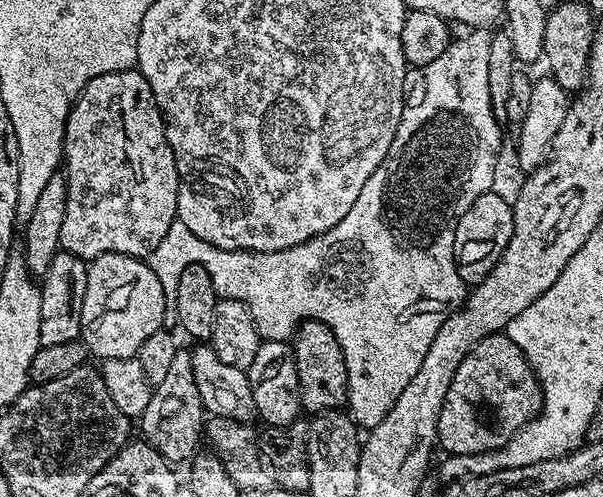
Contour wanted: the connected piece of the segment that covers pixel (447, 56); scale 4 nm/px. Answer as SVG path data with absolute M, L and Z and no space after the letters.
M470 31L467 37L451 40L450 46L440 55L440 59L432 59L432 63L421 66L420 73L422 78L418 81L418 90L405 98L402 107L402 118L396 127L396 135L392 139L392 147L388 147L388 155L372 171L368 183L364 183L364 191L356 195L356 203L352 203L352 211L336 223L326 233L316 235L296 247L288 247L284 251L272 251L271 253L247 253L241 249L217 249L214 245L204 243L184 223L175 219L172 227L168 227L168 235L160 239L160 247L152 251L148 258L150 270L160 279L160 287L164 287L164 303L170 307L173 306L176 299L176 279L180 279L180 271L192 263L200 263L208 275L212 275L212 287L218 292L219 298L227 301L242 301L248 307L252 319L256 323L256 331L262 341L284 341L289 342L298 332L298 326L304 321L319 321L324 323L336 335L340 347L344 351L344 363L348 371L348 412L354 419L355 425L363 430L369 431L375 429L392 411L396 399L400 399L400 391L412 383L412 375L420 371L420 363L424 363L424 355L428 355L428 347L432 347L432 339L436 339L436 331L444 327L444 323L450 318L450 314L456 309L461 309L467 296L468 286L466 282L460 279L458 268L454 265L454 236L456 235L456 223L472 203L480 195L491 192L494 185L494 164L498 161L498 148L502 145L502 133L500 122L494 117L493 105L489 99L488 89L488 55L491 34L486 31Z

